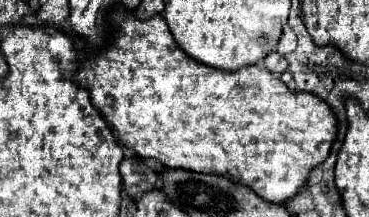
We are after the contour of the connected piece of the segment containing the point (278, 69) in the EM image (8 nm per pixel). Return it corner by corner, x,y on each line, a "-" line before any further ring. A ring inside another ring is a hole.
272,51
272,53
268,53
266,59
264,59
264,67
266,67
268,71
276,73
276,75
282,75
282,73
288,69
288,63
286,63
286,59
284,59
280,53

